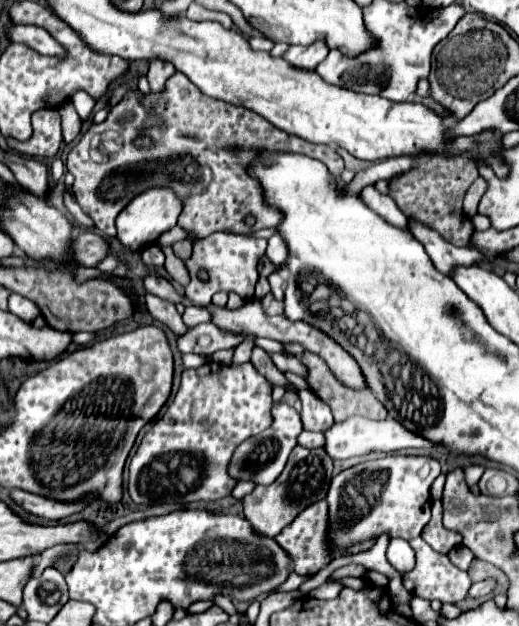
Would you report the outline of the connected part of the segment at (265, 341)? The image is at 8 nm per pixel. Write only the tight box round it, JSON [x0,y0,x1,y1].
[256,338,296,358]

